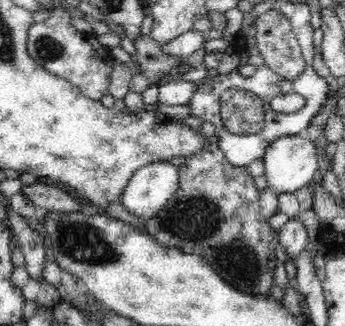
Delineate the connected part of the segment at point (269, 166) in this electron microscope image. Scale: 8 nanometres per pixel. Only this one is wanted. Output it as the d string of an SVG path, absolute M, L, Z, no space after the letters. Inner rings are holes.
M298 135L278 138L263 154L268 188L290 194L307 186L320 170L321 156L314 142Z

